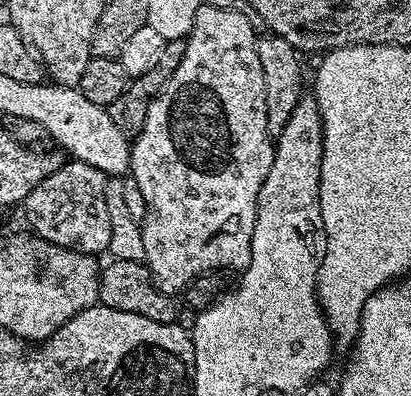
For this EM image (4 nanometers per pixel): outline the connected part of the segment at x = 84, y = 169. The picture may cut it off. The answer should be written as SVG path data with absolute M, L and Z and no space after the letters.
M66 161L52 177L44 177L24 204L29 230L39 239L47 239L58 247L73 245L87 253L105 252L110 246L112 221L106 204L106 176L100 169L87 163Z

